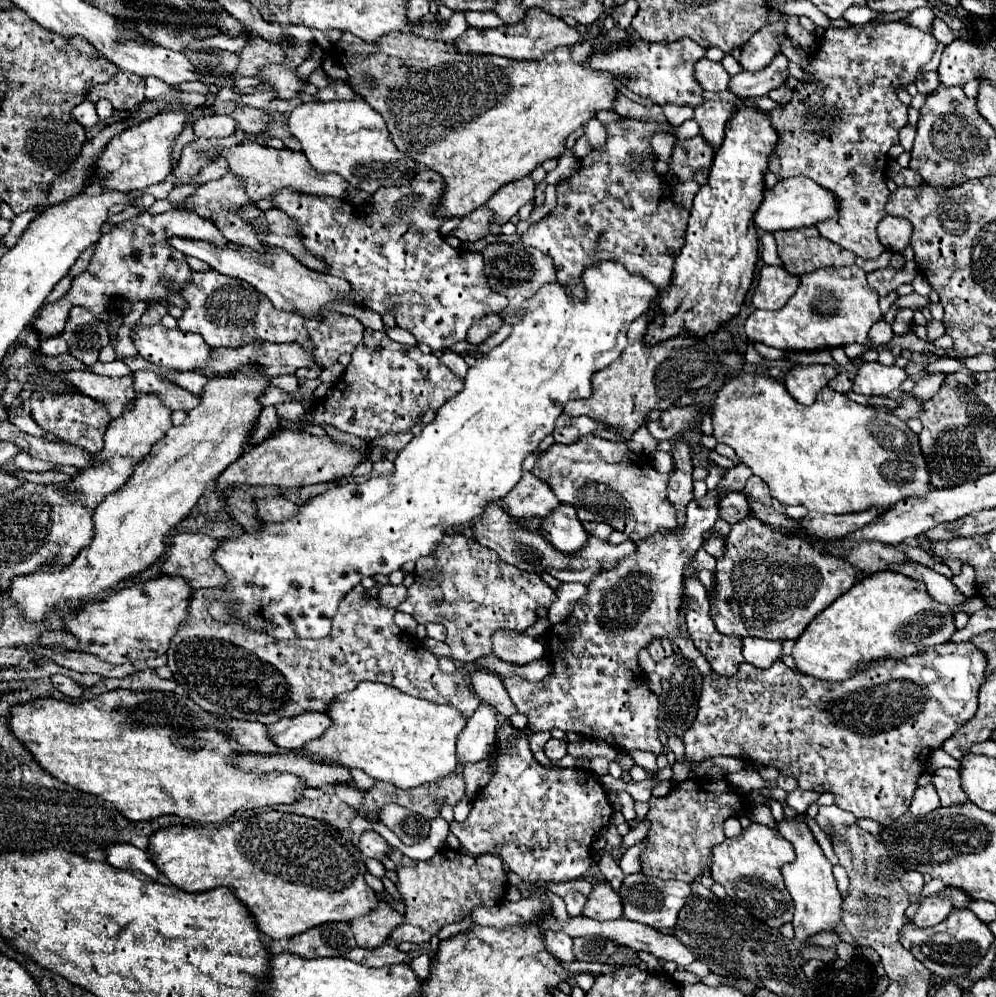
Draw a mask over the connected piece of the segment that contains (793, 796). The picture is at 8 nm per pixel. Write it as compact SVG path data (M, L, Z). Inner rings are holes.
M796 788L794 792L790 792L788 794L788 806L790 808L794 808L796 812L800 812L800 814L804 814L806 812L806 808L810 806L810 804L814 804L818 800L818 794L816 792L808 792L808 790L802 790L802 788Z

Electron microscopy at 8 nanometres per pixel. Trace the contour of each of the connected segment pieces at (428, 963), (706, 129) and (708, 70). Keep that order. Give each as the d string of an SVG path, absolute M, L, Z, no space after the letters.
M418 956L412 960L410 964L414 968L414 972L418 972L418 976L422 976L424 980L430 976L430 968L432 968L432 958L430 956Z
M712 100L704 102L702 108L694 110L694 120L700 126L700 134L712 148L718 148L722 144L724 126L726 120L730 118L730 112L734 112L734 104L712 102Z
M702 58L698 62L696 76L698 76L698 82L702 82L702 88L710 92L722 92L730 84L730 74L722 68L722 64L712 62L708 58Z

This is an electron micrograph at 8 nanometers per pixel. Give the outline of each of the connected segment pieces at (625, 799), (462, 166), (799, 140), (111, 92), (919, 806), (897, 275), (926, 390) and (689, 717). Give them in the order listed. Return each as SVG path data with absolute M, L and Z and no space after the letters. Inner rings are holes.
M612 792L618 800L620 800L620 804L622 804L622 814L624 814L624 818L626 820L634 820L636 818L636 812L634 812L634 800L626 794L626 792Z
M344 32L342 38L336 42L336 60L346 68L348 76L350 76L348 82L352 84L354 92L358 92L362 98L368 100L368 104L372 108L376 108L378 112L382 112L382 116L384 116L384 120L388 124L390 136L392 136L394 144L398 146L398 150L410 152L410 158L414 158L416 162L426 164L430 170L438 172L444 178L446 188L444 188L444 198L442 198L440 212L442 212L442 216L448 216L448 218L454 218L454 216L460 216L462 218L462 216L470 214L478 206L484 206L492 198L492 194L498 192L508 182L514 182L514 180L520 180L520 178L528 176L534 168L538 168L542 162L546 162L550 158L560 158L564 154L564 150L566 150L566 138L574 130L582 128L590 118L596 118L596 112L614 108L614 102L618 98L618 86L626 86L626 78L616 76L616 74L610 74L610 72L592 70L588 66L588 60L574 62L572 56L570 56L570 52L572 52L570 46L562 46L562 48L556 48L554 52L548 52L538 62L516 62L516 60L510 60L510 58L490 56L490 54L460 54L460 52L454 52L454 46L444 44L442 40L424 38L420 34L386 36L386 40L382 40L382 44L362 44L354 34ZM362 76L374 76L374 80L378 80L376 92L370 92L370 86L368 84L362 84Z
M888 22L888 24L864 24L852 26L848 30L828 28L812 54L812 62L806 68L814 76L814 82L804 82L800 90L794 92L790 104L782 110L772 110L770 118L774 120L774 128L778 128L778 148L776 156L782 162L780 176L806 176L818 182L820 186L832 190L840 202L840 214L828 224L818 224L818 230L830 242L850 250L854 256L864 260L876 260L884 246L876 236L876 226L882 218L886 218L886 200L890 190L886 188L886 154L890 146L898 144L898 132L908 124L906 106L894 94L896 88L902 88L916 80L918 68L928 64L934 56L938 40L932 34L926 34L914 26L904 22Z
M118 72L110 80L110 84L90 90L90 96L88 96L90 102L98 102L102 98L110 100L112 106L120 112L132 112L146 100L144 78L134 76L130 72Z
M920 786L914 794L914 798L912 798L912 804L910 804L908 812L912 816L920 818L920 816L926 816L928 812L932 812L936 808L940 808L940 798L938 798L936 790L932 786L924 786L924 788Z
M904 262L902 268L880 268L880 270L874 270L866 276L870 288L874 292L878 292L880 296L886 296L890 290L896 290L898 286L902 284L910 284L918 274L918 268L914 262Z
M942 372L940 374L926 374L924 378L920 378L916 382L916 386L910 390L910 394L926 402L926 400L930 400L940 390L944 380L946 380L946 374L942 374Z
M674 652L672 656L666 656L662 662L658 662L656 674L662 678L662 688L664 688L664 696L660 696L660 714L658 714L660 728L664 728L666 734L682 736L686 732L686 728L690 728L690 724L694 722L696 710L698 710L698 696L702 690L702 674L690 658L682 656L678 652Z

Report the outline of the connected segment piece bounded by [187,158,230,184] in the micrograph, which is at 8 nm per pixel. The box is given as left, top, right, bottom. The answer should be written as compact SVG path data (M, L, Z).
M221 158L216 162L211 162L200 170L196 176L192 176L187 184L206 183L211 180L218 180L225 174L230 173L225 159Z

